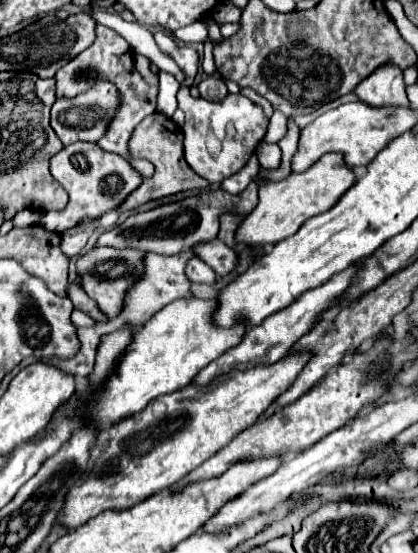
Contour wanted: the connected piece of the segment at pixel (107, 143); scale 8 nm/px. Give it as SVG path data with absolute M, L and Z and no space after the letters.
M96 25L96 39L94 43L84 49L80 55L76 55L72 61L68 61L58 73L56 73L56 95L58 97L72 97L72 95L78 95L82 91L86 91L86 87L90 87L90 83L94 83L96 79L108 79L112 81L124 103L114 119L114 123L110 123L106 135L98 141L98 145L104 149L104 151L112 151L112 153L118 153L126 159L128 157L128 139L134 131L134 127L150 113L156 111L156 95L158 95L158 87L150 87L144 83L144 79L140 77L140 73L136 71L134 67L134 55L132 55L132 49L130 45L126 43L126 39L116 33L114 29L106 27L106 25Z

